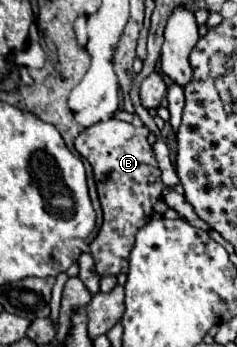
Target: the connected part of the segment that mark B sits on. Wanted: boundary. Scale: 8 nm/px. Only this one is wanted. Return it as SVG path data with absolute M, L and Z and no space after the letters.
M112 118L84 128L74 142L76 150L92 164L104 212L104 226L90 244L96 272L100 276L128 272L128 256L134 246L134 236L150 220L150 214L154 212L152 208L164 190L148 134L150 130L146 126L134 126Z

